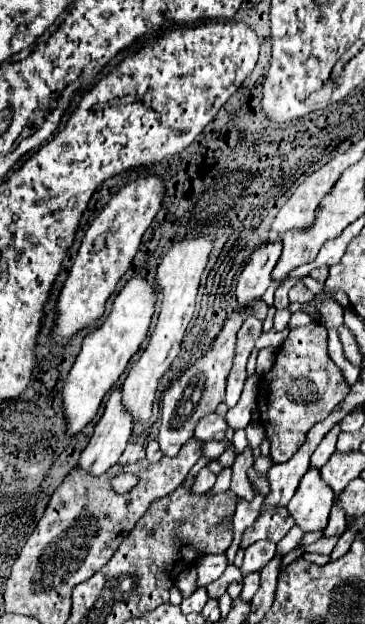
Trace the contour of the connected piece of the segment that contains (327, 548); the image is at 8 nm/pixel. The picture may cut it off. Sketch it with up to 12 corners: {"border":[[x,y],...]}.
{"border":[[336,537],[318,539],[308,547],[300,547],[302,551],[330,555]]}

